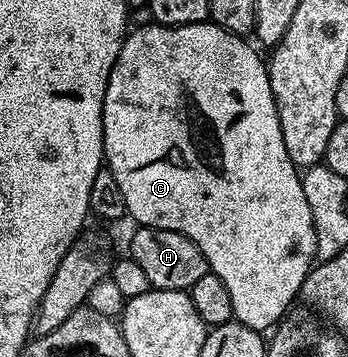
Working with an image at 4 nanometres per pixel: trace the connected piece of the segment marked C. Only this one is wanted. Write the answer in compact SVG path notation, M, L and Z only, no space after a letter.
M153 21L153 22L151 22L151 23L149 23L149 24L148 24L148 26L147 26L147 27L137 27L137 28L135 28L135 29L132 29L132 30L129 30L129 31L128 31L128 32L127 32L127 34L125 34L125 37L124 37L124 43L123 43L123 44L122 44L122 46L121 46L121 47L120 47L120 52L119 52L119 53L118 53L118 57L117 57L117 58L116 58L116 60L115 60L115 61L114 61L114 65L113 65L113 66L112 66L112 68L111 68L111 69L110 69L110 77L109 77L109 78L108 78L108 84L107 84L107 85L106 85L106 97L105 97L105 98L104 98L104 163L105 163L105 164L106 164L106 170L107 170L107 171L109 171L109 172L110 172L110 173L114 173L114 181L118 181L118 186L120 186L120 187L121 187L121 188L122 188L122 197L126 197L126 209L127 209L127 210L128 210L128 215L129 215L129 216L131 216L131 218L133 218L133 217L134 217L134 218L136 218L136 219L137 219L137 220L136 220L136 221L135 221L135 222L136 222L136 223L137 223L137 224L139 224L139 226L142 226L142 227L157 227L157 228L158 228L158 229L166 229L166 230L167 230L167 231L173 231L173 232L174 232L174 233L182 233L182 237L190 237L190 241L194 241L194 245L198 245L198 249L202 249L202 257L206 257L206 261L207 261L207 262L208 262L208 269L209 269L209 272L211 272L211 274L214 274L214 275L216 275L216 276L217 276L217 277L219 277L219 278L220 278L220 279L221 279L221 281L222 281L222 282L223 282L223 283L224 283L224 284L225 284L225 285L226 285L226 289L227 289L227 291L229 291L229 293L230 293L230 305L231 305L231 306L232 306L232 314L233 314L233 316L234 316L234 319L235 319L235 322L237 322L237 323L241 323L241 324L242 324L242 325L246 325L246 326L247 326L247 327L249 327L249 328L250 328L250 329L254 329L254 330L255 330L255 331L258 331L258 332L261 332L261 333L264 333L264 332L267 332L267 331L268 331L268 330L269 330L269 329L272 329L272 328L275 328L275 327L276 327L276 326L277 326L277 324L279 324L279 322L280 322L280 320L281 320L281 319L283 319L283 318L285 318L285 316L287 316L287 315L288 315L288 314L289 314L289 311L290 311L290 308L288 308L288 306L290 306L290 305L291 305L291 303L292 303L292 302L294 302L294 301L295 301L295 302L297 302L297 299L298 299L298 296L299 296L299 294L300 294L300 286L301 286L301 285L303 285L303 283L304 283L304 278L306 278L306 276L307 276L307 275L308 275L308 272L309 272L309 271L311 271L311 270L312 270L312 268L313 268L313 266L314 266L314 260L315 260L315 259L316 259L316 234L315 234L315 233L314 233L314 217L310 217L310 205L306 205L306 193L305 193L305 192L304 192L304 190L303 190L303 189L302 189L302 175L301 175L301 172L300 172L300 171L299 171L299 170L298 170L298 168L297 168L297 166L296 166L296 164L295 164L295 163L292 163L292 162L291 162L291 161L290 161L290 153L286 153L286 141L282 141L282 125L281 125L281 124L280 124L280 118L279 118L279 117L278 117L278 109L277 109L277 108L276 108L276 102L275 102L275 101L274 101L274 93L273 93L273 92L272 92L272 90L271 90L271 89L270 89L270 77L269 77L269 76L268 76L268 64L267 64L267 62L265 62L265 60L264 60L264 59L263 59L263 58L262 58L262 59L261 59L261 60L260 60L260 55L259 55L259 53L258 53L258 52L256 52L256 51L255 51L255 49L256 49L256 50L257 50L257 48L256 48L256 47L255 47L255 46L253 46L253 44L252 44L252 43L251 43L251 42L249 42L249 43L250 43L250 44L248 44L248 42L249 42L249 40L248 40L248 39L247 39L247 38L244 38L244 37L241 37L241 36L238 36L238 35L235 35L235 34L234 34L234 33L230 33L230 32L229 32L229 31L227 31L227 30L226 30L226 29L222 29L222 28L221 28L221 27L219 27L219 26L218 26L218 25L217 25L217 24L216 24L216 23L214 23L214 22L211 22L211 21L205 21L205 22L201 22L201 23L195 23L195 24L194 24L194 25L182 25L182 26L181 26L181 27L161 27L161 26L160 26L160 24L159 24L159 23L157 23L157 22L155 22L155 21Z

